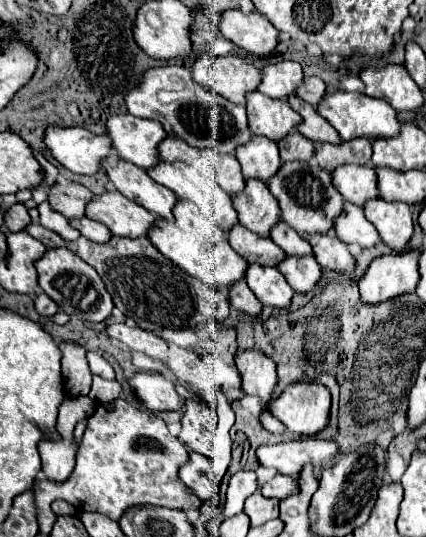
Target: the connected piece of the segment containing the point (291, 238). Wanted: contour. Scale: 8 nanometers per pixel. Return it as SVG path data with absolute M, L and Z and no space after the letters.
M277 223L277 227L273 227L271 231L271 239L287 253L287 255L295 255L295 257L305 257L305 255L313 255L313 247L301 237L297 235L297 231L293 231L287 223Z

